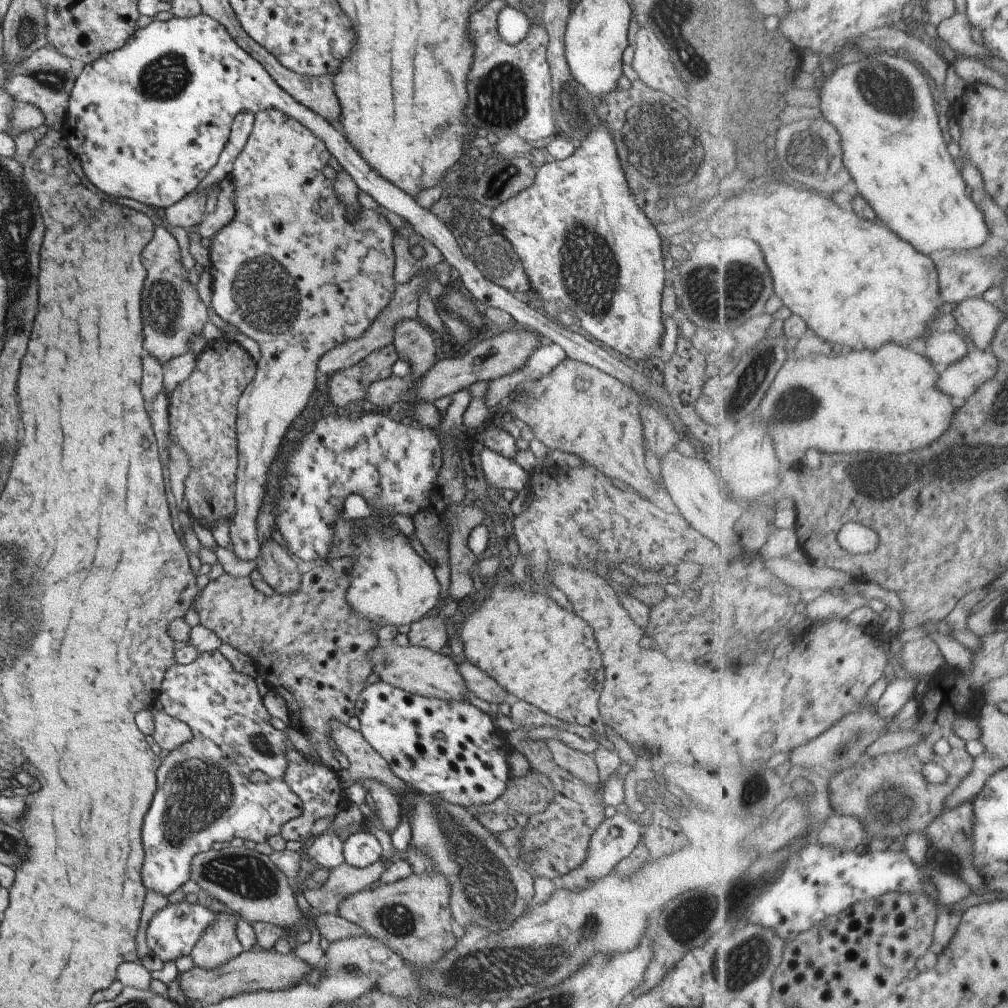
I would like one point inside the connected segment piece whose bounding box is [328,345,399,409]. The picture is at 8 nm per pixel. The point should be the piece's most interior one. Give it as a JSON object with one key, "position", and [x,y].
{"position":[351,384]}

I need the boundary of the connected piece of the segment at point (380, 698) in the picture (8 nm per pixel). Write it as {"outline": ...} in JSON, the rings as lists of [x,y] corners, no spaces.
{"outline":[[[378,680],[360,691],[355,704],[355,716],[360,722],[362,736],[388,762],[390,770],[430,802],[446,800],[450,804],[468,808],[477,804],[491,804],[504,794],[510,778],[506,759],[512,749],[511,744],[504,734],[500,734],[490,717],[469,701],[452,702],[410,694]]]}

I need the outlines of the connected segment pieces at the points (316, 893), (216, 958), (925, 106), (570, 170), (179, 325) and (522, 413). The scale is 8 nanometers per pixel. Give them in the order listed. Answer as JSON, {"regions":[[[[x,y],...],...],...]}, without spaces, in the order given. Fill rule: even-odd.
{"regions":[[[[378,858],[366,868],[350,866],[344,862],[330,871],[330,878],[326,884],[317,890],[306,889],[304,896],[312,906],[315,914],[337,913],[342,900],[350,894],[362,892],[365,888],[373,887],[379,883],[388,865],[388,859]]],[[[220,912],[208,928],[202,932],[189,954],[195,966],[200,968],[220,968],[228,960],[238,956],[243,951],[236,936],[238,915]]],[[[867,56],[858,62],[842,65],[829,76],[824,76],[824,85],[814,91],[820,95],[824,119],[828,119],[842,136],[844,162],[855,180],[859,194],[865,196],[886,224],[898,236],[905,237],[923,253],[934,254],[942,250],[955,252],[973,251],[982,248],[993,235],[989,217],[981,205],[966,190],[969,183],[960,170],[959,159],[948,148],[949,137],[945,127],[944,108],[938,104],[940,92],[935,80],[930,79],[932,96],[916,96],[912,82],[888,66],[884,60]]],[[[602,112],[599,116],[600,124],[582,140],[580,148],[576,148],[572,156],[544,164],[536,172],[530,188],[492,209],[490,221],[518,254],[531,290],[538,294],[540,301],[536,301],[535,305],[550,307],[555,300],[556,304],[571,307],[594,342],[606,344],[632,360],[645,360],[647,365],[655,366],[665,331],[660,307],[666,283],[662,256],[665,239],[636,204],[612,134],[603,123],[607,115]]],[[[155,226],[150,244],[142,251],[142,264],[146,268],[142,289],[144,348],[163,365],[180,354],[190,352],[190,342],[203,334],[202,330],[209,321],[208,310],[198,295],[197,287],[188,281],[178,242],[165,227]]],[[[566,357],[554,370],[538,378],[536,383],[526,383],[516,389],[516,400],[511,400],[507,405],[507,412],[518,423],[532,426],[535,438],[541,440],[547,448],[560,449],[564,452],[576,454],[582,458],[584,464],[598,468],[602,474],[608,477],[616,477],[620,481],[634,489],[639,495],[652,500],[653,494],[660,491],[662,484],[658,484],[656,478],[648,471],[644,463],[643,427],[641,422],[640,403],[641,397],[630,386],[626,386],[614,376],[583,363],[577,359]],[[520,389],[528,389],[529,395],[524,404],[518,404],[518,392]]]]}

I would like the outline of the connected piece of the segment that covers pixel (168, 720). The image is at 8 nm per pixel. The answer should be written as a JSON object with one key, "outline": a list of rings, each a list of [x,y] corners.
{"outline":[[[152,709],[152,718],[156,724],[156,732],[152,736],[162,748],[168,748],[169,752],[186,744],[193,737],[188,724],[168,716],[166,711]]]}

